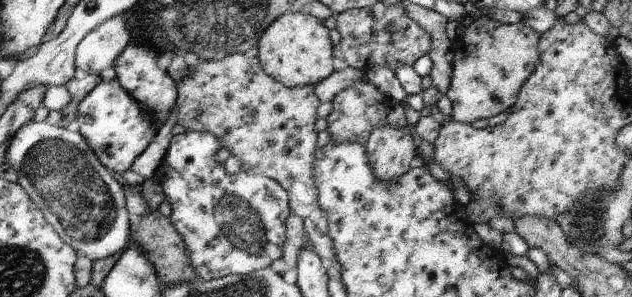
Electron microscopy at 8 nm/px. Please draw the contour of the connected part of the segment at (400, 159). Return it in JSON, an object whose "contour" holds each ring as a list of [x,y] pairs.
{"contour":[[[389,124],[371,132],[366,148],[373,174],[381,182],[397,180],[401,174],[407,174],[417,161],[417,148],[411,135]]]}

